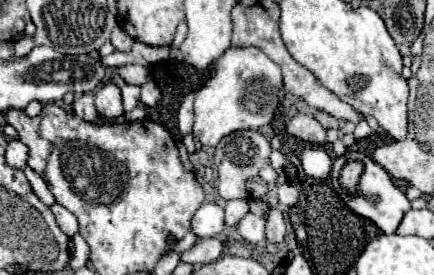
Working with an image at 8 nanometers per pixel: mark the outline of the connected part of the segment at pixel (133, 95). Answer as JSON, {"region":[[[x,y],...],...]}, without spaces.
{"region":[[[122,83],[120,89],[122,89],[122,101],[124,101],[124,111],[126,111],[126,113],[140,105],[140,87]]]}

